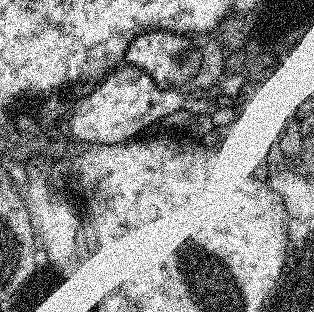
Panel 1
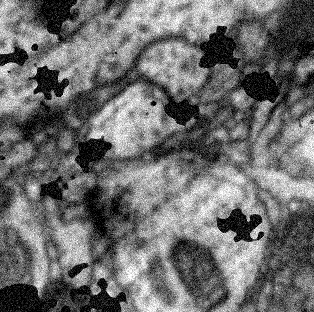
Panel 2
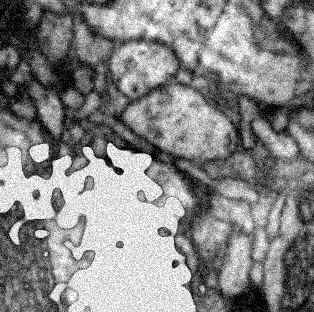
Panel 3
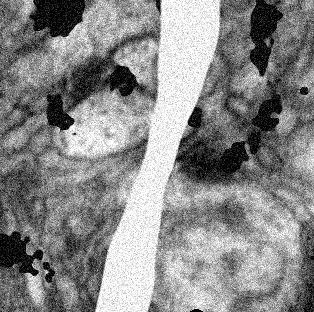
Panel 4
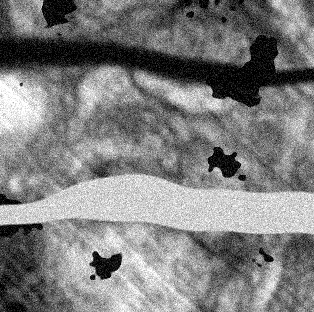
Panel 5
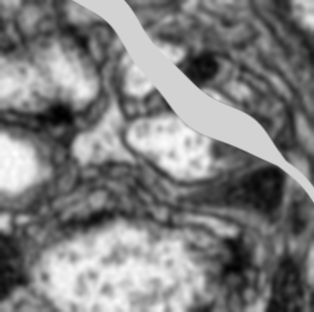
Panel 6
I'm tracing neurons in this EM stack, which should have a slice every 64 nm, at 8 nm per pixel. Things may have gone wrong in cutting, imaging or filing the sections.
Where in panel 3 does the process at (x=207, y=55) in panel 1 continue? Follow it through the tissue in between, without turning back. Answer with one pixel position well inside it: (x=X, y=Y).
(x=91, y=49)

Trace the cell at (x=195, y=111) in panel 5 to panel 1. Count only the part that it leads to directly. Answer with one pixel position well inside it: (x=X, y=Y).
(x=127, y=101)

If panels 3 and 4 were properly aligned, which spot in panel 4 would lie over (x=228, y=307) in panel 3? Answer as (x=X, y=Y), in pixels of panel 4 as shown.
(x=70, y=305)

